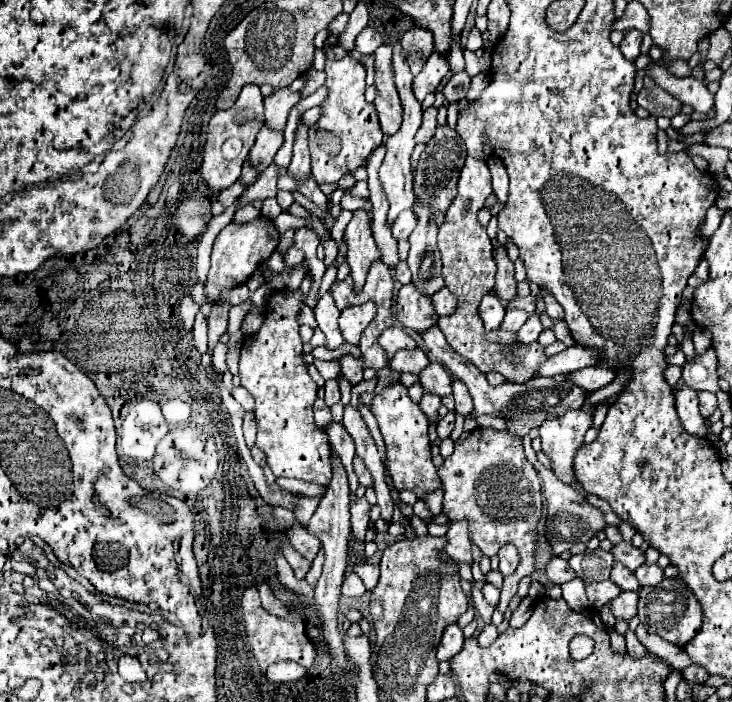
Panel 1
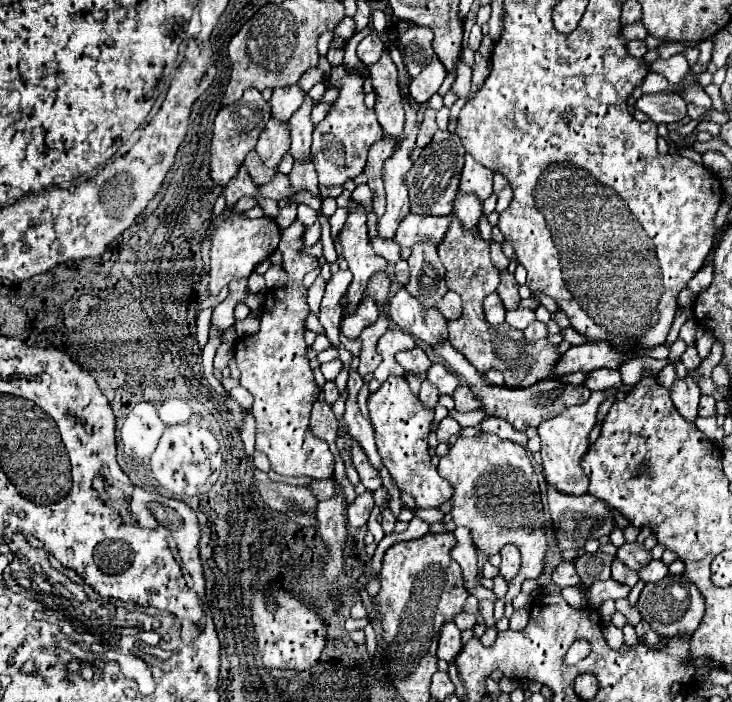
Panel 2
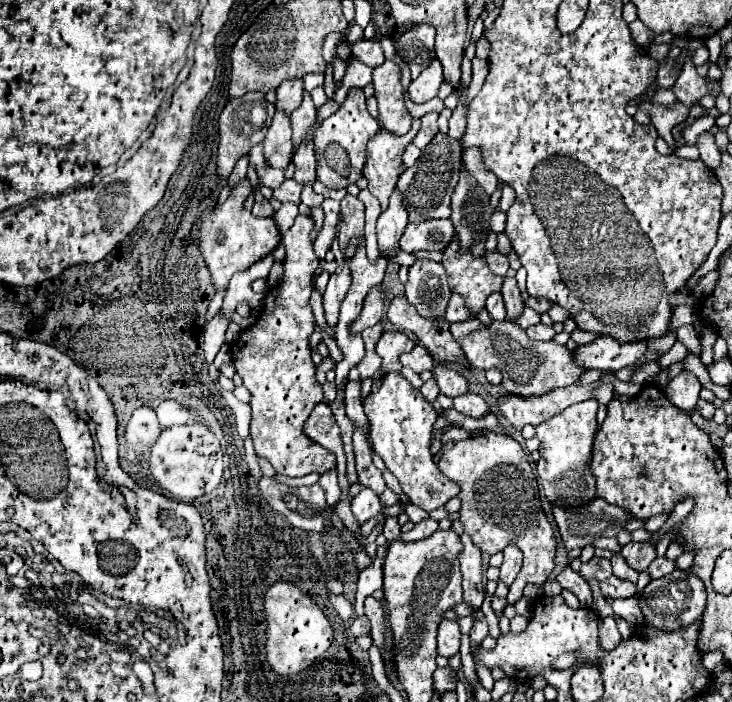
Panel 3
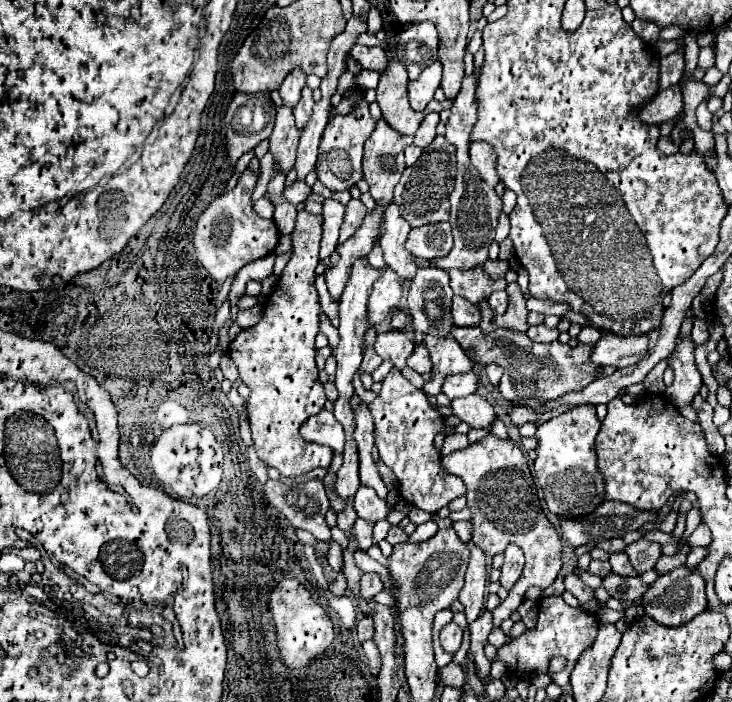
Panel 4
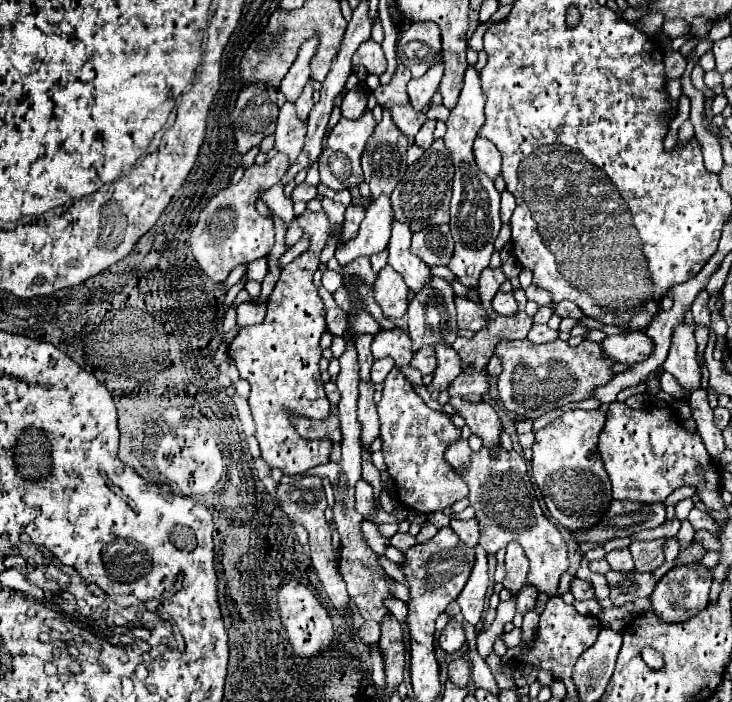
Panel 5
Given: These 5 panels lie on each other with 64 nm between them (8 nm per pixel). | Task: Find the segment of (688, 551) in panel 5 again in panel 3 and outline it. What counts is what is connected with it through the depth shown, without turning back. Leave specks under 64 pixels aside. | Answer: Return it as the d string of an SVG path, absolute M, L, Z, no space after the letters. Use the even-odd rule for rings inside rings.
M662 556L662 558L656 558L656 560L648 566L646 572L650 574L650 578L662 578L664 574L670 574L674 568L676 568L674 562L672 562L672 560L666 560L666 558Z

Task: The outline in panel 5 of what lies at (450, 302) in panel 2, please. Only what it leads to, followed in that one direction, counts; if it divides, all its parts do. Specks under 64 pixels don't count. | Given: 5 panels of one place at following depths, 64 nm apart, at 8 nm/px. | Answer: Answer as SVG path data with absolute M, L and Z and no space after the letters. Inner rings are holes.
M456 298L456 312L458 312L458 328L468 328L478 332L486 326L486 312L478 302L472 302L468 298Z

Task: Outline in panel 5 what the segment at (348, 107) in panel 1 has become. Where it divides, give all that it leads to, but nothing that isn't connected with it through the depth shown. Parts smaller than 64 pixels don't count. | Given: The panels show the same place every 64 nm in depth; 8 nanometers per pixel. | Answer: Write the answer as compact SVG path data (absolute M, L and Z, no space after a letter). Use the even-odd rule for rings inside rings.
M364 110L364 114L358 120L340 118L340 122L326 136L326 148L318 158L322 184L326 184L332 190L344 190L344 188L352 188L352 186L358 186L360 182L364 182L362 168L360 168L360 156L362 156L364 144L370 138L370 134L374 132L374 128L376 128L376 120L372 118L370 110Z

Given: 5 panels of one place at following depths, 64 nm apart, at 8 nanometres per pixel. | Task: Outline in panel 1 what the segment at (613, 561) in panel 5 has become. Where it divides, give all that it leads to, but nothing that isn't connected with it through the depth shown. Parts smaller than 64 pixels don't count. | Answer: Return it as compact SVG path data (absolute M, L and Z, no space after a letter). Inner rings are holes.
M614 562L614 568L612 568L612 582L616 582L618 588L622 588L622 590L634 590L634 592L640 590L636 576L618 562Z

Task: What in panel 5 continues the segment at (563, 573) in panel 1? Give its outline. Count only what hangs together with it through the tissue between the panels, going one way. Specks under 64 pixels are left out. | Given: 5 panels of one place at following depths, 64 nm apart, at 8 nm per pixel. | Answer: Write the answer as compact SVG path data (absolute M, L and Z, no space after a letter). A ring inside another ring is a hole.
M574 578L574 580L572 580L570 592L574 594L576 600L592 600L592 598L594 598L594 588L592 588L592 584L586 582L586 580L580 580L580 578Z

